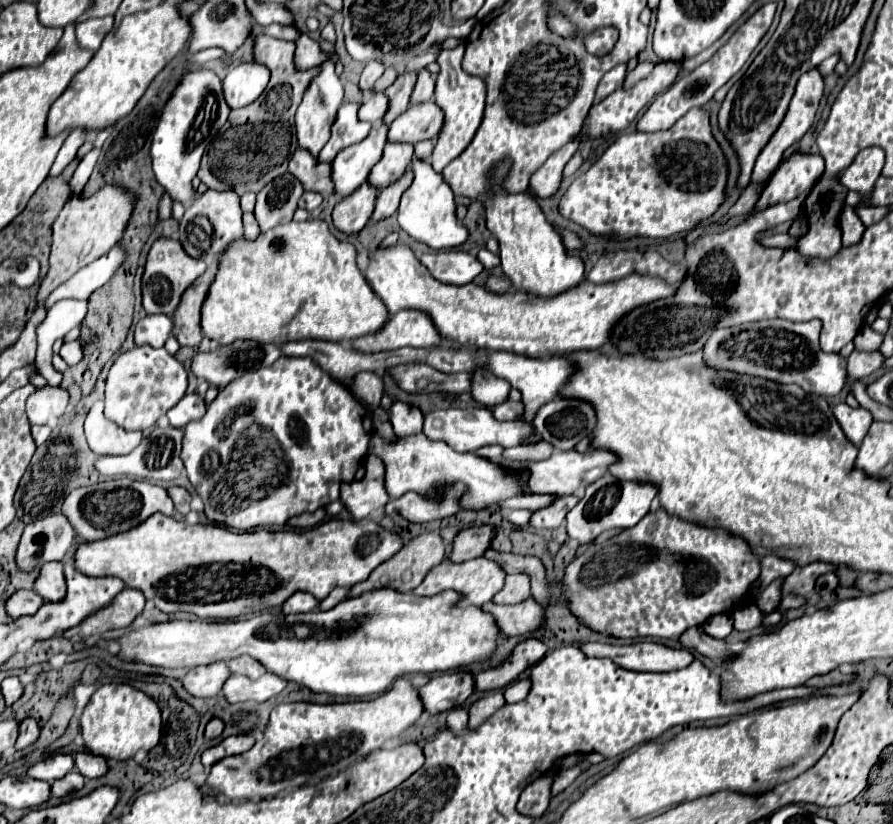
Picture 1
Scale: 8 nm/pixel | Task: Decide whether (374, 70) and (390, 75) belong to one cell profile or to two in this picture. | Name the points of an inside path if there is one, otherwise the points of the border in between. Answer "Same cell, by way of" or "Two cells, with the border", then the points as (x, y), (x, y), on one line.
Two cells, with the border (372, 93), (372, 88), (374, 87), (374, 84), (383, 76), (386, 66)

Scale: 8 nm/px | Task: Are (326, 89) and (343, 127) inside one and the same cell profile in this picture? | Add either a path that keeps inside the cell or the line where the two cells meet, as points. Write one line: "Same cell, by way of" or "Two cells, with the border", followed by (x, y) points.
Two cells, with the border (316, 158), (330, 139), (334, 118), (343, 102)

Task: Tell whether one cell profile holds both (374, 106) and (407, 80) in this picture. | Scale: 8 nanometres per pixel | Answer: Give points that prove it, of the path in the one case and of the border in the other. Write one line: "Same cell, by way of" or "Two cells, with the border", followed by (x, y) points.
Two cells, with the border (380, 123), (380, 120), (383, 118), (383, 115), (385, 115), (385, 113), (387, 112), (389, 102), (389, 98), (384, 93)

